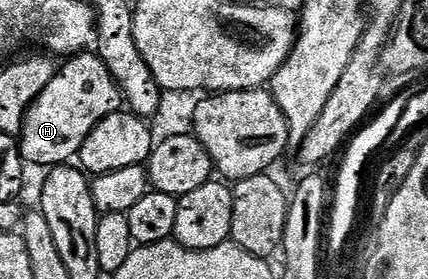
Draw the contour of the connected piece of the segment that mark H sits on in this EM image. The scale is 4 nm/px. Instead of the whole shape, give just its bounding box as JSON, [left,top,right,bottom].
[17,52,120,168]

